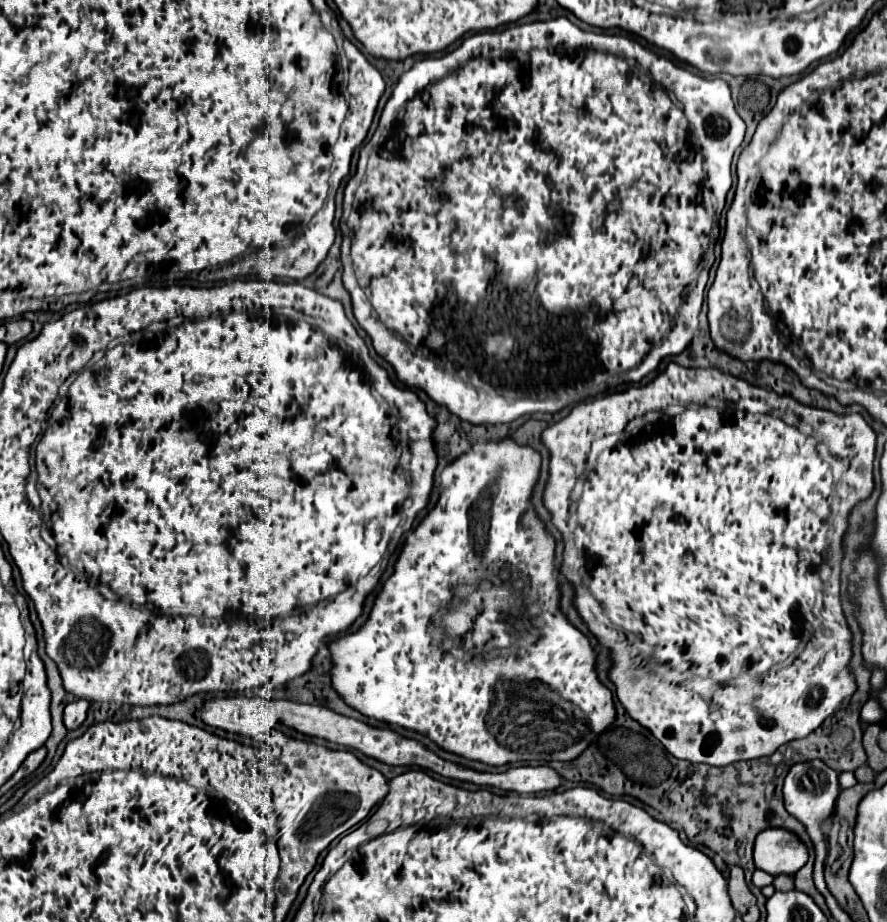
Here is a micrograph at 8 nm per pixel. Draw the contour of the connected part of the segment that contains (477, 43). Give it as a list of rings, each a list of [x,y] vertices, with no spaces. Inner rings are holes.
[[[562,16],[562,17],[559,17],[559,18],[556,18],[556,19],[553,19],[553,20],[549,20],[549,22],[531,22],[531,24],[519,24],[519,26],[511,26],[511,28],[505,28],[505,30],[491,30],[491,31],[489,31],[489,30],[488,30],[488,31],[481,31],[481,32],[477,32],[477,33],[475,33],[475,34],[472,34],[472,35],[470,35],[470,36],[467,36],[467,38],[465,38],[465,40],[463,40],[463,42],[461,42],[461,46],[459,46],[459,48],[455,48],[455,50],[453,50],[453,52],[449,52],[449,54],[445,54],[445,56],[439,56],[439,58],[425,58],[425,60],[419,60],[419,62],[415,62],[415,64],[413,64],[413,68],[411,68],[411,70],[407,70],[407,72],[403,72],[403,74],[401,74],[401,78],[399,78],[399,84],[397,84],[397,88],[395,88],[395,90],[393,90],[393,96],[391,96],[391,98],[389,98],[389,102],[387,102],[387,106],[385,106],[385,110],[383,110],[383,114],[381,114],[381,120],[379,120],[379,128],[377,128],[377,140],[379,140],[379,144],[377,144],[377,148],[375,148],[375,150],[373,150],[373,152],[371,152],[371,156],[369,156],[369,164],[367,164],[367,170],[366,170],[366,169],[364,169],[364,168],[363,168],[363,169],[360,169],[360,168],[359,168],[359,167],[358,167],[358,168],[357,168],[357,171],[356,171],[356,173],[355,173],[355,174],[354,174],[354,175],[353,175],[353,176],[352,176],[352,177],[351,177],[351,178],[350,178],[350,179],[349,179],[349,181],[348,181],[348,182],[347,182],[347,185],[346,185],[346,187],[345,187],[345,189],[344,189],[344,197],[343,197],[343,213],[342,213],[342,217],[341,217],[341,220],[340,220],[340,229],[341,229],[341,232],[342,232],[342,234],[343,234],[343,236],[349,236],[349,232],[350,232],[350,231],[349,231],[349,228],[348,228],[348,226],[347,226],[347,223],[346,223],[346,221],[347,221],[347,219],[348,219],[348,217],[349,217],[349,216],[350,216],[350,214],[351,214],[351,212],[352,212],[352,211],[353,211],[353,204],[355,204],[355,210],[357,210],[357,214],[359,214],[359,226],[357,226],[357,230],[355,230],[355,232],[353,232],[353,246],[351,246],[351,239],[350,239],[350,237],[343,237],[343,240],[342,240],[342,244],[341,244],[341,262],[342,262],[342,266],[343,266],[343,272],[342,272],[342,281],[343,281],[343,284],[345,284],[345,288],[347,288],[347,290],[349,290],[349,294],[351,294],[351,300],[353,300],[353,314],[355,314],[355,318],[357,318],[357,322],[359,322],[359,324],[361,324],[361,326],[363,326],[363,330],[365,330],[365,332],[367,332],[367,334],[369,334],[369,336],[371,336],[371,342],[373,342],[373,348],[375,348],[375,350],[377,350],[377,354],[381,354],[381,356],[383,356],[383,358],[385,358],[385,360],[387,360],[387,362],[389,362],[389,364],[391,364],[391,366],[393,366],[393,368],[395,368],[395,372],[397,372],[397,378],[399,378],[399,380],[401,380],[401,382],[405,382],[405,384],[407,384],[407,386],[415,386],[415,388],[421,388],[421,390],[425,390],[425,392],[427,392],[427,394],[429,394],[429,396],[431,396],[431,398],[433,398],[433,400],[435,400],[435,402],[437,402],[437,404],[443,404],[443,406],[447,406],[447,408],[449,408],[449,412],[451,412],[451,414],[455,414],[455,416],[459,416],[459,418],[461,418],[461,420],[465,420],[465,422],[469,422],[469,424],[503,424],[503,422],[513,422],[513,420],[517,420],[517,418],[519,418],[519,416],[523,416],[523,414],[535,414],[535,412],[559,412],[559,410],[561,410],[561,408],[565,408],[565,406],[569,406],[569,404],[575,404],[575,402],[583,402],[583,400],[589,400],[589,398],[595,398],[595,396],[597,396],[597,394],[603,394],[603,392],[605,392],[605,390],[607,390],[607,388],[613,388],[613,386],[617,386],[617,384],[619,384],[619,376],[623,376],[623,372],[627,372],[627,374],[625,374],[625,380],[627,380],[627,382],[639,382],[639,380],[641,380],[641,378],[645,378],[645,376],[647,376],[647,374],[649,374],[649,372],[653,372],[653,370],[655,370],[655,368],[657,368],[657,366],[659,366],[659,362],[661,362],[661,358],[665,358],[665,356],[675,356],[675,354],[679,354],[679,352],[683,352],[683,348],[687,348],[687,344],[689,344],[689,342],[691,342],[691,336],[693,336],[693,334],[695,334],[695,332],[697,332],[697,328],[699,328],[699,320],[697,320],[697,316],[699,316],[699,310],[701,310],[701,304],[703,304],[703,280],[705,280],[705,278],[703,278],[703,276],[701,276],[701,280],[699,280],[699,274],[701,274],[701,270],[703,270],[703,254],[705,254],[705,244],[707,244],[707,236],[709,236],[709,232],[711,232],[711,228],[713,228],[713,218],[715,218],[715,208],[713,208],[713,204],[711,204],[711,200],[705,200],[705,198],[703,198],[703,196],[701,196],[701,194],[703,194],[703,192],[701,192],[701,182],[703,182],[703,170],[705,170],[705,184],[707,184],[707,188],[709,188],[709,190],[711,190],[711,192],[713,192],[713,194],[715,194],[715,202],[717,202],[717,214],[721,214],[721,210],[723,210],[723,206],[725,206],[725,198],[727,198],[727,192],[729,192],[729,188],[731,188],[731,182],[733,182],[733,176],[731,176],[731,160],[733,160],[733,154],[735,154],[735,150],[737,150],[737,148],[739,148],[739,146],[741,146],[741,142],[743,142],[743,136],[745,136],[745,122],[743,122],[743,120],[741,120],[741,116],[739,116],[739,114],[737,114],[737,110],[735,110],[735,104],[733,104],[733,100],[731,100],[731,92],[729,92],[729,86],[727,86],[727,82],[725,82],[725,80],[721,80],[721,78],[715,78],[715,80],[707,80],[707,78],[701,78],[701,76],[695,76],[695,74],[691,74],[691,72],[689,72],[689,70],[685,70],[685,68],[681,68],[681,66],[675,66],[675,64],[673,64],[673,62],[671,62],[671,60],[669,60],[669,58],[663,58],[663,56],[657,56],[657,54],[653,54],[653,52],[651,52],[651,50],[649,50],[649,48],[643,48],[643,46],[641,46],[641,44],[639,44],[639,42],[635,42],[635,40],[631,40],[631,38],[625,38],[625,36],[609,36],[609,34],[605,34],[605,33],[595,33],[595,32],[588,32],[588,31],[587,31],[587,32],[583,32],[583,30],[581,30],[581,32],[579,32],[579,28],[577,28],[577,26],[575,26],[575,24],[571,24],[571,22],[569,22],[569,20],[568,20],[568,19],[567,19],[567,18],[566,18],[566,17],[564,17],[564,16]],[[669,92],[671,92],[671,94],[675,94],[675,98],[677,98],[677,100],[683,100],[683,110],[681,110],[681,108],[679,108],[679,106],[677,106],[677,104],[675,104],[675,102],[673,102],[673,100],[671,100],[671,98],[669,98]],[[465,126],[467,126],[467,132],[483,132],[483,134],[481,134],[481,136],[479,136],[479,140],[475,140],[475,142],[473,142],[473,144],[469,144],[469,146],[467,146],[467,148],[463,148],[463,150],[461,150],[461,144],[463,144],[463,128],[465,128]],[[689,130],[691,130],[691,132],[693,132],[693,134],[695,134],[695,136],[697,136],[697,144],[699,144],[699,146],[701,146],[701,148],[699,148],[699,146],[695,146],[695,148],[693,148],[693,144],[691,144],[691,140],[689,140]],[[425,244],[433,244],[433,250],[435,250],[435,252],[437,252],[437,250],[439,250],[439,246],[435,246],[435,244],[443,244],[443,246],[447,246],[447,250],[445,250],[445,254],[447,254],[447,260],[441,260],[441,272],[423,272],[423,268],[439,268],[439,258],[437,258],[437,254],[435,254],[435,252],[431,252],[431,258],[429,258],[429,256],[423,256],[423,250],[425,250]],[[687,294],[689,294],[689,304],[687,304],[687,306],[683,306],[683,302],[685,302],[685,296],[687,296]],[[437,310],[439,310],[439,312],[441,312],[441,322],[439,322],[439,316],[435,316],[435,312],[437,312]],[[441,324],[443,324],[443,328],[449,328],[449,334],[443,334],[443,328],[441,328]],[[491,362],[505,362],[505,376],[509,376],[509,378],[521,378],[521,384],[519,384],[519,386],[517,386],[517,390],[513,390],[513,392],[509,392],[509,390],[507,390],[507,392],[505,392],[505,386],[491,386],[491,380],[489,380],[489,372],[491,372],[491,370],[493,370],[493,366],[491,366]]]

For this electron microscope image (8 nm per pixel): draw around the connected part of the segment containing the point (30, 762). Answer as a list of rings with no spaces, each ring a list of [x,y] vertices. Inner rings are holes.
[[[39,748],[39,752],[31,752],[31,756],[27,756],[27,760],[23,762],[23,768],[25,768],[27,772],[33,772],[33,770],[43,762],[45,754],[47,754],[45,748]]]

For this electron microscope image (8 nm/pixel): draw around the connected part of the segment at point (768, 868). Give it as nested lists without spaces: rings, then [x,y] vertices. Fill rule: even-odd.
[[[767,828],[755,838],[755,868],[779,876],[793,876],[809,858],[805,844],[789,830]]]

